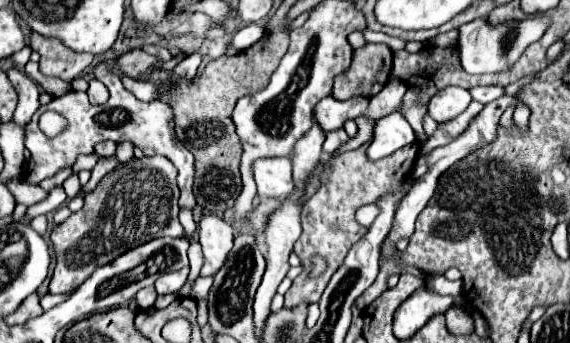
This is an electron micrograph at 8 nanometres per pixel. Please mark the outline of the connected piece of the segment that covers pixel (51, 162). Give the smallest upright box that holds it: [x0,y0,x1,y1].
[24,62,196,210]

